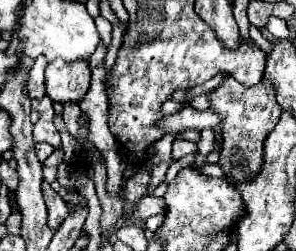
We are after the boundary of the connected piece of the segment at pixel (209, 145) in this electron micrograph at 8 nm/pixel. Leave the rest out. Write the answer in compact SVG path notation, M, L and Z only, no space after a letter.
M212 129L203 130L200 140L196 143L198 151L206 156L210 152L215 151L218 148L218 144L215 139L215 134Z

